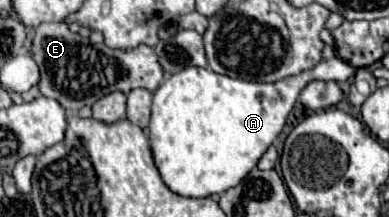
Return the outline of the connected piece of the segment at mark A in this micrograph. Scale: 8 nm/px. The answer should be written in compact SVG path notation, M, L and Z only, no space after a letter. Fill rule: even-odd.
M334 57L330 61L320 61L314 69L304 71L294 77L286 77L276 83L256 83L256 81L232 79L232 77L218 75L212 69L202 69L202 67L186 67L178 73L172 73L154 91L152 117L148 125L154 163L164 183L182 197L210 197L214 193L224 193L226 189L238 185L250 173L250 169L256 167L258 159L278 137L278 133L282 131L298 99L298 93L304 89L308 81L314 81L314 79L346 81L354 73L356 69L350 63L342 61L340 57Z

